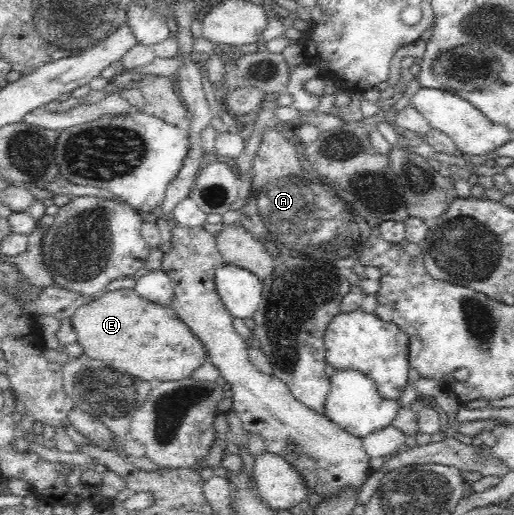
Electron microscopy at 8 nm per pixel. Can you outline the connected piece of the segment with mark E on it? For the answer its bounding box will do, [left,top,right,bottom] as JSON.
[72,288,209,385]

